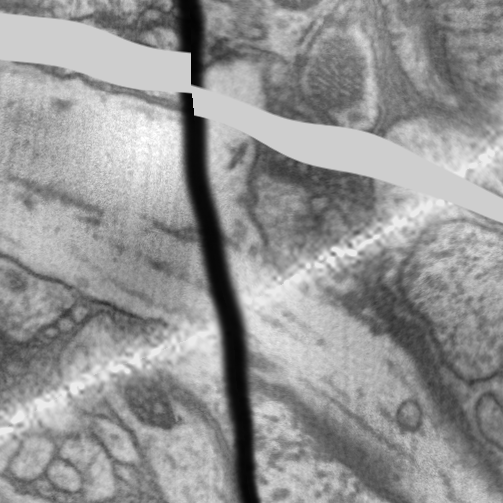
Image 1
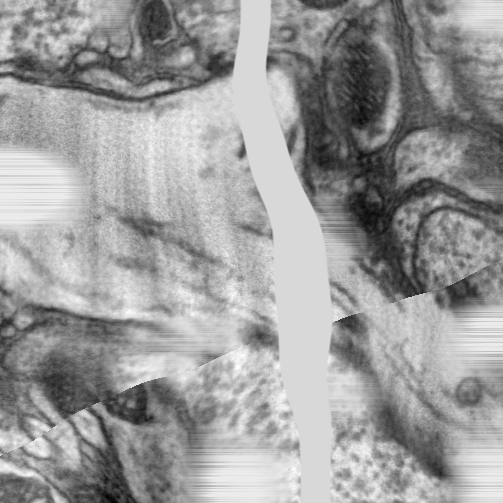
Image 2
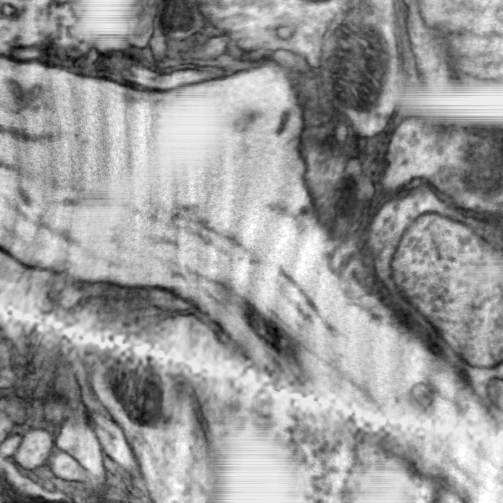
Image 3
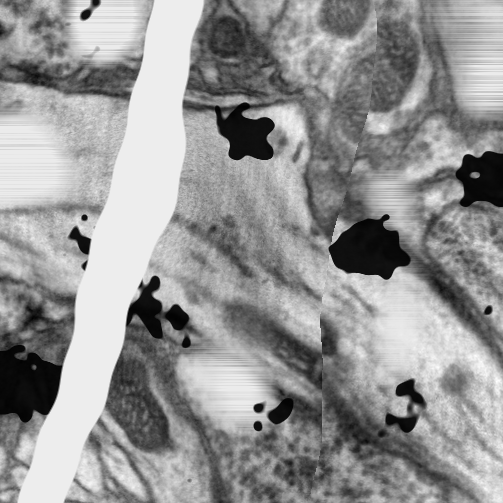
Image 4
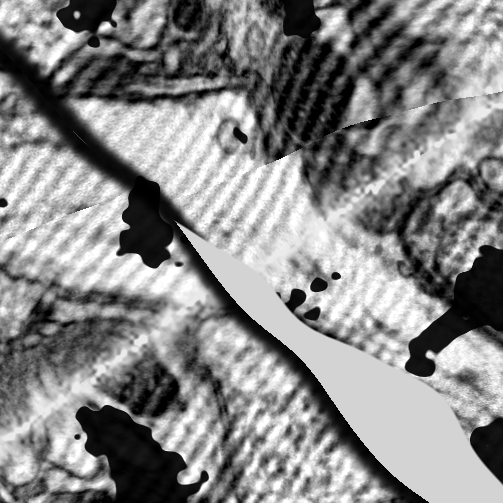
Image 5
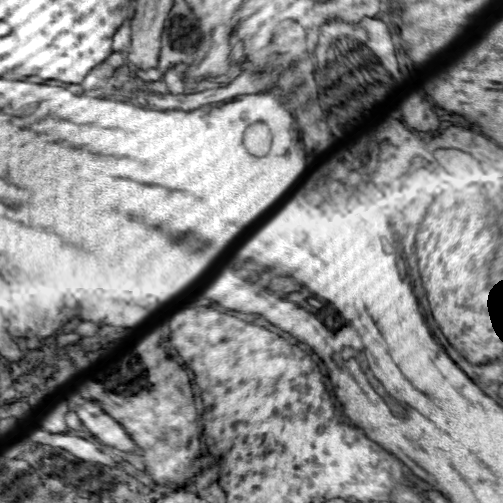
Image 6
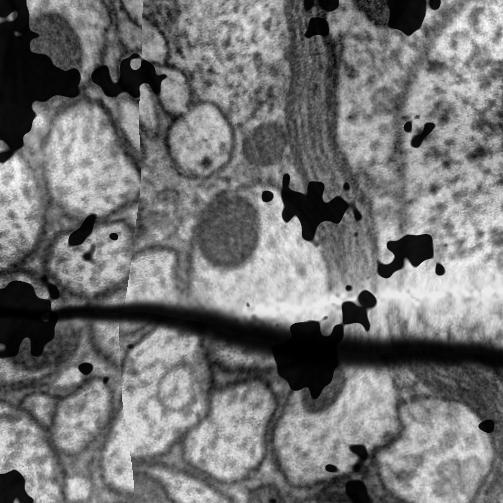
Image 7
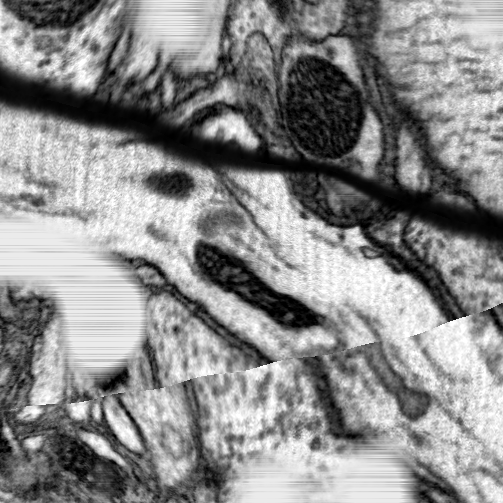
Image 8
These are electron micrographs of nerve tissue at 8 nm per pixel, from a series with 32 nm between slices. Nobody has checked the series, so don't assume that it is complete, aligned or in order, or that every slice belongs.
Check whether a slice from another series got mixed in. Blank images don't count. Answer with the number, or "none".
7

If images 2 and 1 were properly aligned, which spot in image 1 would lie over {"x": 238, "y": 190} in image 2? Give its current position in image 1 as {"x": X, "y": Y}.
{"x": 225, "y": 199}

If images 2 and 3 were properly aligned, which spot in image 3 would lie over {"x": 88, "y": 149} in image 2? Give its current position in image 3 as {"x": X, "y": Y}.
{"x": 122, "y": 150}

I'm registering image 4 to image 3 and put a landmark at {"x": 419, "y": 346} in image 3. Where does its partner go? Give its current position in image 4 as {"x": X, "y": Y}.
{"x": 453, "y": 320}

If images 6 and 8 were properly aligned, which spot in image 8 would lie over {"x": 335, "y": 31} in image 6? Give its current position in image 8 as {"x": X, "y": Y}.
{"x": 298, "y": 54}

